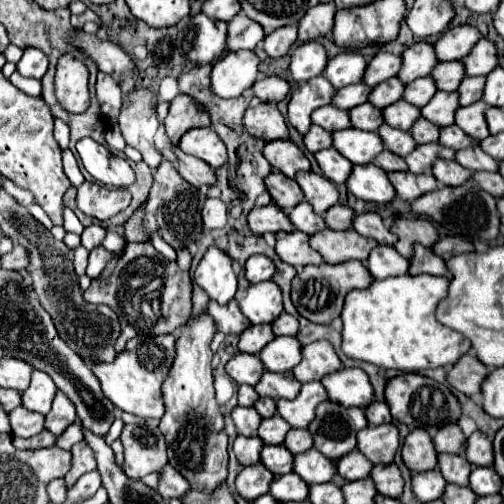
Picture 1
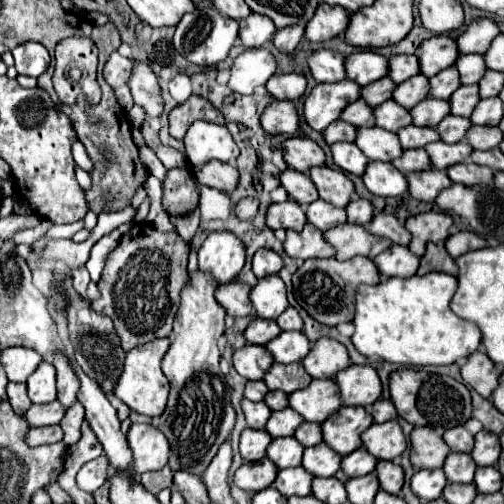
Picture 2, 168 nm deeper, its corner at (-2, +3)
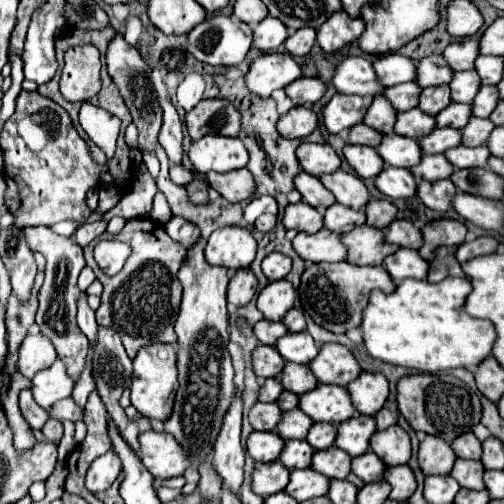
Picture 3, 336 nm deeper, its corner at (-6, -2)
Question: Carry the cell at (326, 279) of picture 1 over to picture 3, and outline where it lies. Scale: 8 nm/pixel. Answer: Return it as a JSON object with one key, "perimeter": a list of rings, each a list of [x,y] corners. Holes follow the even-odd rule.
{"perimeter":[[[347,261],[341,263],[313,263],[301,275],[299,299],[305,313],[323,329],[331,333],[345,333],[347,329],[359,327],[361,313],[369,301],[369,293],[379,289],[383,293],[395,291],[395,283],[391,275],[381,267],[357,267]]]}

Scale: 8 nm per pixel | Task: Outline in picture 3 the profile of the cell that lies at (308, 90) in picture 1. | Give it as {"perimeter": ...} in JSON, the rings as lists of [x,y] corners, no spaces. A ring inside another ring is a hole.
{"perimeter":[[[335,93],[331,101],[323,107],[323,123],[329,133],[341,133],[363,121],[367,107],[371,105],[371,95],[341,95]]]}

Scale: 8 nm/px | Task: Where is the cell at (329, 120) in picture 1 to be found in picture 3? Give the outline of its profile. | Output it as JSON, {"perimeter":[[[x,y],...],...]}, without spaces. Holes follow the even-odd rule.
{"perimeter":[[[377,95],[371,103],[371,107],[367,109],[365,117],[363,117],[363,123],[373,127],[375,131],[383,133],[383,135],[389,135],[393,133],[393,125],[395,125],[395,109],[391,105],[387,105],[387,99],[383,99],[381,95]]]}

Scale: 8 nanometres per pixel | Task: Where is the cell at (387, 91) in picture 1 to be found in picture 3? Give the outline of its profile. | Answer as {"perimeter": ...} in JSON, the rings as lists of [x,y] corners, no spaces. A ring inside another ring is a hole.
{"perimeter":[[[447,85],[439,87],[425,87],[419,95],[419,109],[427,115],[437,115],[441,109],[445,109],[451,103]]]}

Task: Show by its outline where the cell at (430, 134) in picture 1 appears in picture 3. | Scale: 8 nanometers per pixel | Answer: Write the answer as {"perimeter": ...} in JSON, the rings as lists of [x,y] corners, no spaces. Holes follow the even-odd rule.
{"perimeter":[[[471,117],[469,123],[461,129],[463,135],[463,145],[465,147],[477,147],[487,141],[487,135],[493,131],[493,123],[489,119],[475,119]]]}

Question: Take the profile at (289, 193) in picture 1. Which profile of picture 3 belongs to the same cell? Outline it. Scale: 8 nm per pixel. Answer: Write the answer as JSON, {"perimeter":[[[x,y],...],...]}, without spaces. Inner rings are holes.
{"perimeter":[[[299,173],[295,177],[295,189],[303,195],[303,201],[319,211],[325,211],[329,205],[335,203],[335,197],[323,187],[323,183],[319,181],[319,177],[307,175],[307,173]]]}

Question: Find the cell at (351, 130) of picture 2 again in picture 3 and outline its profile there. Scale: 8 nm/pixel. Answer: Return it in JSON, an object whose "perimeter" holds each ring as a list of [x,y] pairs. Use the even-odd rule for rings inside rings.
{"perimeter":[[[359,123],[355,127],[349,129],[349,135],[347,135],[347,143],[353,143],[353,145],[369,145],[369,147],[377,147],[379,145],[379,139],[383,135],[381,133],[375,133],[371,127]]]}

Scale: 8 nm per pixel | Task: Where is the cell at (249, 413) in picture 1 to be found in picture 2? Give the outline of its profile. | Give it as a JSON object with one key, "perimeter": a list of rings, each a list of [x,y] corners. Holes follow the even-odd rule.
{"perimeter":[[[243,400],[241,408],[245,412],[247,418],[247,426],[249,428],[265,428],[265,422],[271,416],[271,408],[265,402],[251,402],[251,400]]]}

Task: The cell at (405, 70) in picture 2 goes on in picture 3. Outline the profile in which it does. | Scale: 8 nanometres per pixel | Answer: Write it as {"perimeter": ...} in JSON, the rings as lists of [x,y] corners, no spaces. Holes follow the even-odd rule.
{"perimeter":[[[431,55],[425,57],[421,61],[417,61],[417,77],[415,83],[419,87],[431,87],[431,85],[445,85],[447,79],[451,79],[453,71],[447,67],[447,63],[443,63],[441,55]]]}

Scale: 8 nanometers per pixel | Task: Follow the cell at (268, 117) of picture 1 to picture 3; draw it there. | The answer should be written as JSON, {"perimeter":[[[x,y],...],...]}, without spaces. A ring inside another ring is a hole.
{"perimeter":[[[293,107],[277,121],[277,131],[285,139],[301,139],[313,133],[317,127],[317,115],[309,107]]]}

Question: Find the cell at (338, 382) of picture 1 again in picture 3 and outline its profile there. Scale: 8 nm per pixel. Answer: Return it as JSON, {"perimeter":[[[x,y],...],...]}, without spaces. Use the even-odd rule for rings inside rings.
{"perimeter":[[[365,371],[347,385],[347,391],[351,395],[353,407],[363,415],[375,415],[389,395],[385,375]]]}

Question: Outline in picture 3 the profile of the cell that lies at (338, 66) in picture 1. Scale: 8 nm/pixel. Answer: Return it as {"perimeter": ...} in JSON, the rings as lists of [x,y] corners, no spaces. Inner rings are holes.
{"perimeter":[[[389,53],[373,61],[373,71],[383,87],[415,79],[415,61],[397,53]]]}

